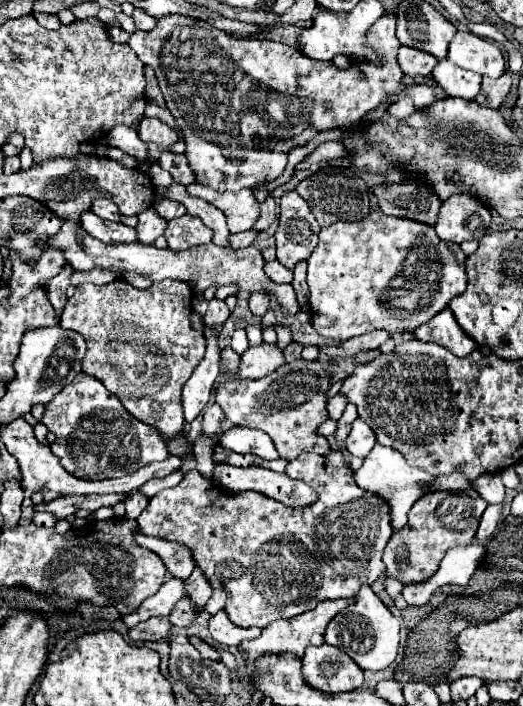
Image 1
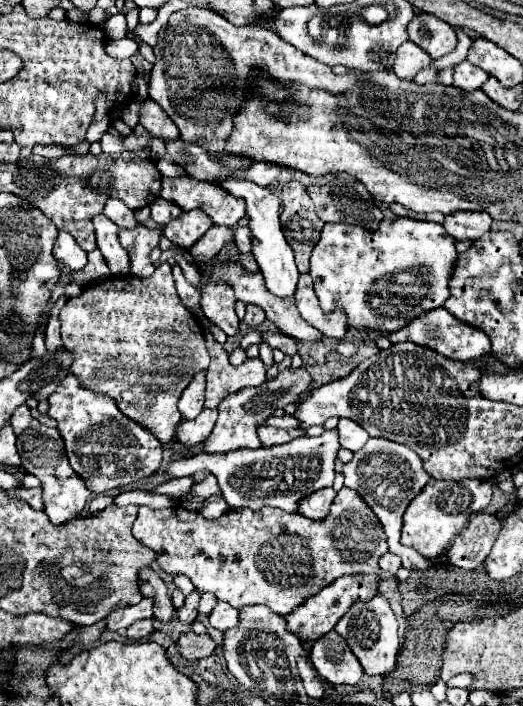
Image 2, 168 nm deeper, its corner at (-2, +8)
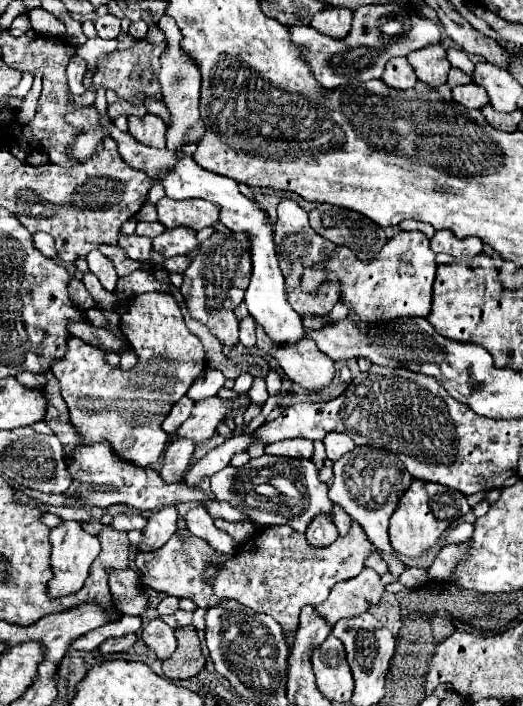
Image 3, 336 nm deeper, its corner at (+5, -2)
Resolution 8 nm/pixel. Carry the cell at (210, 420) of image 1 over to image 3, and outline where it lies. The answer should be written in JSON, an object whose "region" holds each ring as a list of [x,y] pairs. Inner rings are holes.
{"region":[[[179,438],[179,440],[171,442],[163,454],[163,468],[159,470],[161,480],[169,482],[169,484],[181,482],[189,462],[191,462],[193,450],[195,450],[195,444],[191,440]]]}

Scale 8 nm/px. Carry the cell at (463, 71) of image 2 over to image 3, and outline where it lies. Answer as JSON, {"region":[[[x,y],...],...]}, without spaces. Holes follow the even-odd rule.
{"region":[[[467,84],[467,86],[455,86],[453,88],[453,100],[465,108],[477,108],[481,110],[481,106],[485,106],[489,102],[489,96],[485,94],[485,90],[477,84]]]}

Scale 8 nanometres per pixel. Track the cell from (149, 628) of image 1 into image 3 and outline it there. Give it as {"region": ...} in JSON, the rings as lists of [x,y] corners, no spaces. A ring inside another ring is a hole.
{"region":[[[135,634],[121,636],[121,638],[109,638],[109,640],[105,640],[105,642],[99,646],[99,650],[101,650],[103,654],[111,654],[111,652],[123,652],[123,650],[131,648],[131,646],[135,644],[135,640],[137,640],[137,636],[135,636]]]}

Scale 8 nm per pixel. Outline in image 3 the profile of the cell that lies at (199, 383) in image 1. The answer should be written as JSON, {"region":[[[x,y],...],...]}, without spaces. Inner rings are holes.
{"region":[[[183,396],[183,398],[171,408],[171,412],[167,414],[167,418],[163,420],[163,424],[161,424],[163,430],[165,430],[167,434],[175,432],[175,430],[189,418],[191,410],[193,410],[193,400],[187,398],[187,396]]]}

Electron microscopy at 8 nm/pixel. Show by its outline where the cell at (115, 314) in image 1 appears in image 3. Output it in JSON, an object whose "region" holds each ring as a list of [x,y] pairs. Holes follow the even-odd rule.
{"region":[[[145,292],[139,296],[133,296],[129,300],[127,312],[121,314],[121,330],[127,338],[129,348],[139,356],[139,362],[129,370],[121,370],[121,368],[111,368],[105,362],[105,350],[91,346],[87,342],[83,342],[81,338],[69,338],[67,342],[67,354],[65,358],[59,362],[53,362],[53,374],[61,384],[61,396],[69,408],[71,414],[71,424],[77,428],[79,436],[81,436],[81,444],[87,442],[109,442],[111,450],[119,456],[125,458],[127,462],[133,462],[133,466],[151,466],[159,460],[165,444],[167,444],[167,434],[161,428],[161,422],[165,420],[165,416],[169,414],[171,406],[185,396],[187,388],[191,386],[191,382],[205,370],[205,352],[203,352],[203,344],[197,336],[193,336],[187,326],[185,320],[181,316],[181,310],[175,302],[173,296],[169,294],[159,294],[159,292]],[[171,388],[173,392],[167,394],[165,390]]]}

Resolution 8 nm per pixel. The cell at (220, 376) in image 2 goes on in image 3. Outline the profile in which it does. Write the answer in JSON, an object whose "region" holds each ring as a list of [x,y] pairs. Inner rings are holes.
{"region":[[[245,394],[237,396],[235,400],[221,400],[217,396],[205,398],[201,402],[195,402],[195,408],[191,416],[169,436],[169,442],[177,438],[189,438],[195,444],[205,442],[213,436],[219,422],[223,422],[225,414],[233,414],[239,410],[239,406],[245,406]]]}

